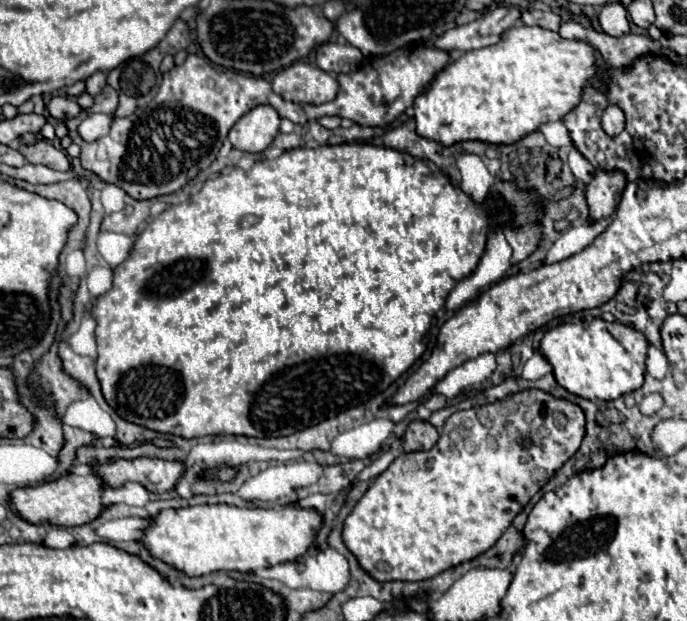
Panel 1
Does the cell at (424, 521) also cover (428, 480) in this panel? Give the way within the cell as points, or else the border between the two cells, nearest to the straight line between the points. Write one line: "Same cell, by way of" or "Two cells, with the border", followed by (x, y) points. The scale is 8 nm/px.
Same cell, by way of (426, 498)

